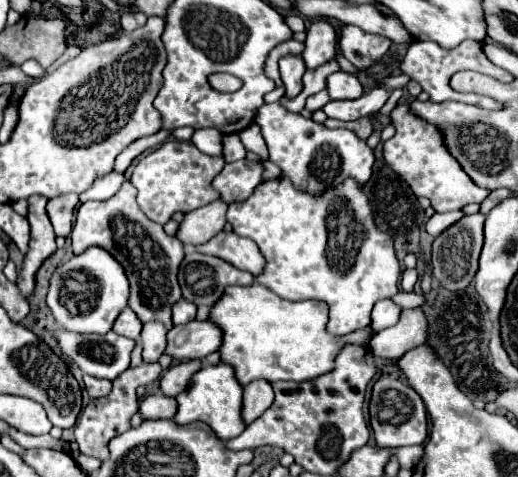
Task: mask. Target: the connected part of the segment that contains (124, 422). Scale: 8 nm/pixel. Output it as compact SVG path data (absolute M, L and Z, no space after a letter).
M143 363L141 367L129 367L127 373L121 373L115 381L113 381L113 391L111 395L107 395L105 399L99 399L93 403L93 399L89 401L89 405L81 411L79 419L77 419L77 425L75 425L75 441L81 449L81 453L85 455L91 455L91 457L97 457L101 461L105 461L109 457L109 441L131 429L131 417L135 415L137 411L137 387L139 385L149 385L149 383L155 383L161 379L161 373L163 373L163 367L159 363Z

